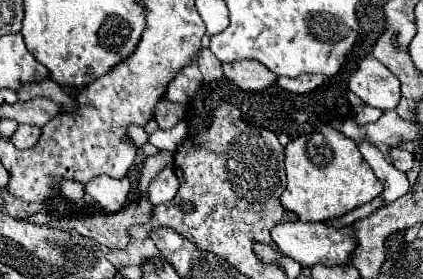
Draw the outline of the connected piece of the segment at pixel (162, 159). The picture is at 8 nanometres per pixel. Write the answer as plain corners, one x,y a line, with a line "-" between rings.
161,150
155,156
146,157
144,167
142,167
142,177
140,177
140,191
146,197
148,191
148,183
152,177
156,177
156,173
160,173
165,167
173,165
173,153

